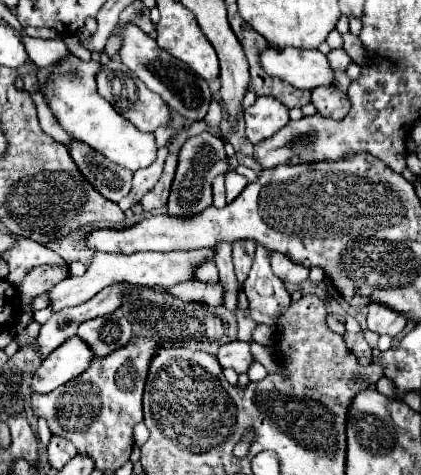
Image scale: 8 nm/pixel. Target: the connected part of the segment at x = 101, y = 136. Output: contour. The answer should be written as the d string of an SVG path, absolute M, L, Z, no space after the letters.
M69 57L59 63L57 73L45 87L45 95L49 97L53 115L71 137L91 145L93 149L99 149L99 153L103 153L109 161L115 161L117 165L123 165L131 171L149 167L157 159L155 135L139 131L125 117L121 117L103 97L99 97L95 85L97 69L99 61L83 61L77 57Z

